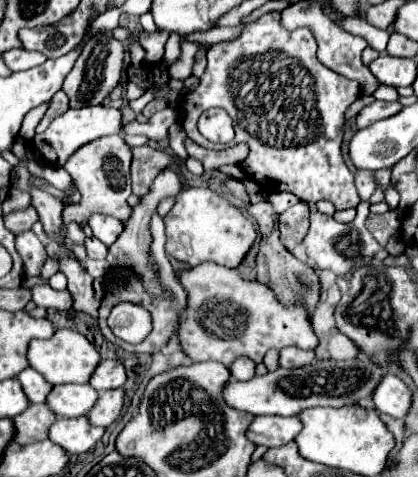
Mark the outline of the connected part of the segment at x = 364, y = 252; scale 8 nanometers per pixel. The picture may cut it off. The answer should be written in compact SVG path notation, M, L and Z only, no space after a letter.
M360 203L358 207L358 215L354 221L350 221L348 225L334 221L334 217L320 213L314 205L310 205L310 231L304 237L304 245L306 245L306 255L320 267L320 269L330 269L336 275L344 275L348 269L352 269L354 265L362 265L368 263L372 259L372 255L376 251L380 251L378 241L372 237L372 233L366 229L364 221L368 217L368 203Z

